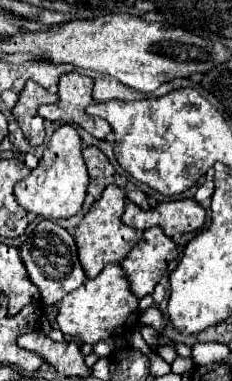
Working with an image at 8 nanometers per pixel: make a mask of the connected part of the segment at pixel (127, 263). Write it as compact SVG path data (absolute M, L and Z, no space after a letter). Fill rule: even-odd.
M160 227L144 231L140 243L120 263L130 283L130 291L138 299L152 293L154 285L160 281L174 257L178 257L178 249L174 241L164 231L160 231Z

